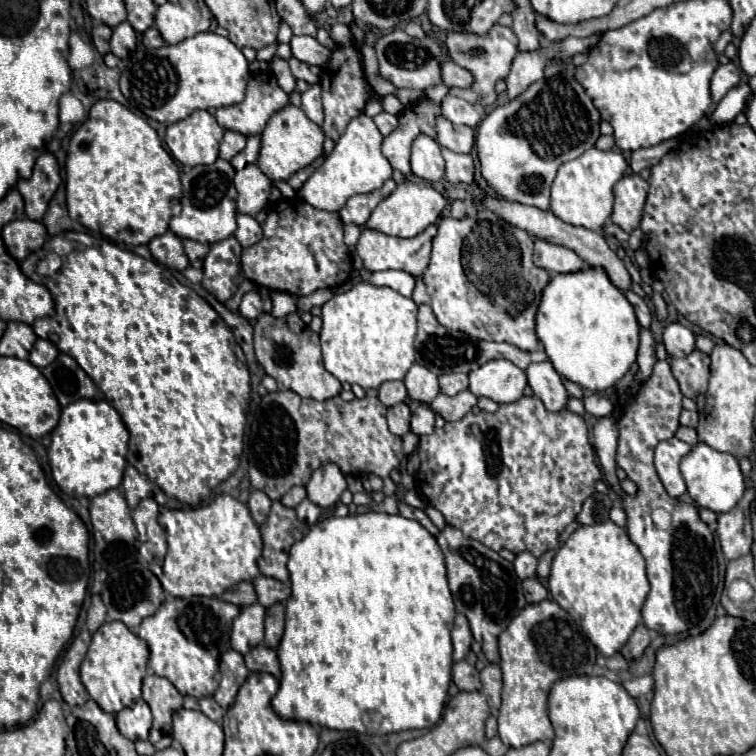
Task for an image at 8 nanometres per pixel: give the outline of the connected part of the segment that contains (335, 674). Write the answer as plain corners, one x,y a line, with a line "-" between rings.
369,511
363,515
347,515
347,517
325,517
315,523
309,533
291,547
289,553
289,573
291,573
291,597
287,599
285,609
285,633
277,649
277,657
281,663
281,687
273,697
273,711
281,719
303,721
311,725
321,725
337,731
355,731
365,735
389,735
407,729
429,729
433,727
443,713
449,683
451,683
451,627
455,617
455,605
451,599
451,591
447,585
447,571
443,551
437,545
435,537
417,521
405,519
401,515
387,515

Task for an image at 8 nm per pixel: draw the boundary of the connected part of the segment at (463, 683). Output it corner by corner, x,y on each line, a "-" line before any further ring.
457,661
453,665
453,681
461,691
479,691
481,681
479,681
479,671
469,665
467,661

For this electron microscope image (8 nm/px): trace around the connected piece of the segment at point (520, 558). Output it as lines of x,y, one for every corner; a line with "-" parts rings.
523,551
523,553
519,553
513,565
515,565
515,571
517,571
517,577
519,577
519,579
535,577
537,559
535,559
535,557
533,557
529,551

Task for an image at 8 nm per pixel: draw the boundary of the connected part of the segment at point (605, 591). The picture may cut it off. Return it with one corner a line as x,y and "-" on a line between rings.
613,521
583,525
557,549
557,555
551,565
551,575
549,575
549,593
561,605
561,609
565,609
575,619
575,623
585,631
585,635
593,641
597,651
603,657
611,657
621,651
629,635
641,623
641,607
649,593
645,559
641,551
631,543
627,531
615,525

